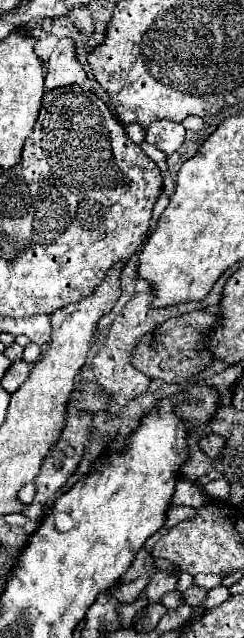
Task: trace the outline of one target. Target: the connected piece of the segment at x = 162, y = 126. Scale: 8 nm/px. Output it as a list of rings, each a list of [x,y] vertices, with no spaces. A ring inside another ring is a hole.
[[[156,121],[146,129],[146,143],[154,143],[166,157],[170,157],[182,143],[184,143],[186,129],[182,123],[172,123],[172,121]]]

